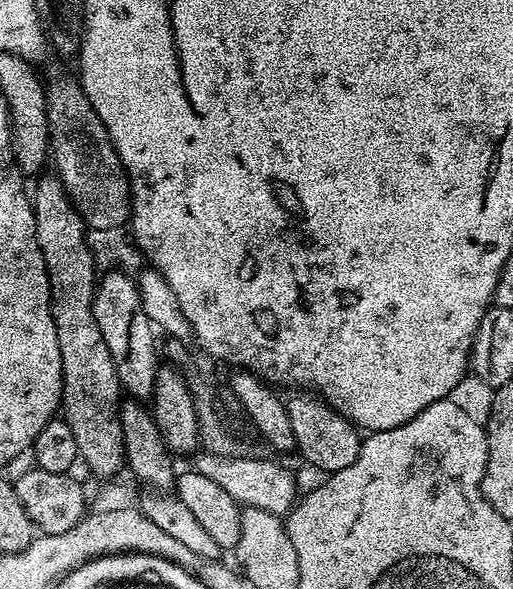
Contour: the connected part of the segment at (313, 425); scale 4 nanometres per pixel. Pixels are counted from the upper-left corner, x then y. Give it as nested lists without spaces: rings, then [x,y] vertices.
[[[294,394],[285,401],[288,419],[292,424],[292,433],[295,434],[295,449],[297,454],[303,456],[314,468],[319,468],[322,474],[333,474],[344,470],[344,466],[352,466],[362,449],[363,437],[359,429],[355,428],[350,421],[345,420],[338,411],[328,407],[325,400],[314,394]]]

